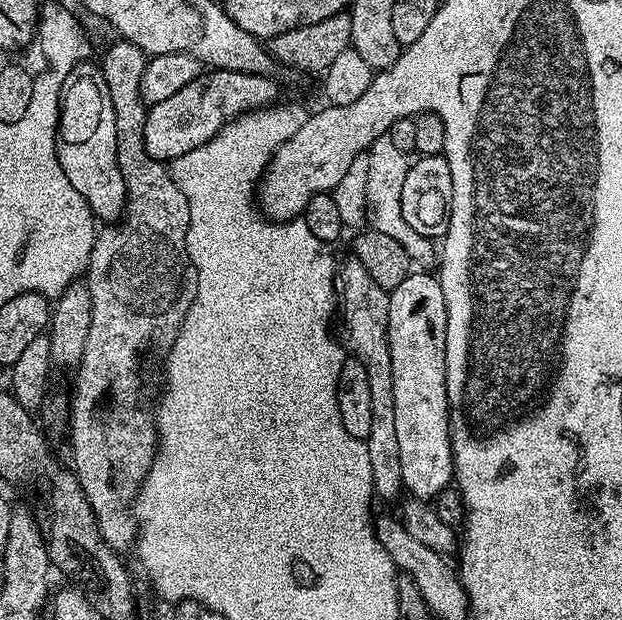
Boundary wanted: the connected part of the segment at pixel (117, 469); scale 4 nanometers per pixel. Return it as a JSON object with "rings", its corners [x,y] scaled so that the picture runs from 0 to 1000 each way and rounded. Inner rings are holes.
{"rings":[[[190,61],[185,66],[161,95],[161,108],[167,132],[174,135],[174,158],[180,158],[180,184],[186,184],[186,255],[193,281],[199,281],[203,340],[188,365],[166,366],[170,369],[153,379],[145,423],[138,427],[135,455],[148,474],[148,519],[141,524],[135,571],[117,602],[119,640],[109,645],[109,692],[113,729],[119,734],[116,760],[151,826],[158,860],[169,877],[209,881],[219,869],[215,827],[211,824],[215,803],[254,729],[251,671],[243,660],[241,665],[235,660],[235,645],[228,640],[228,632],[235,639],[246,632],[249,637],[248,606],[241,600],[228,606],[222,573],[260,577],[272,568],[312,485],[315,434],[299,406],[299,368],[305,361],[302,319],[296,319],[289,300],[283,300],[272,269],[262,260],[240,253],[232,235],[228,218],[238,173],[227,161],[225,126],[238,92],[204,65]]]}

